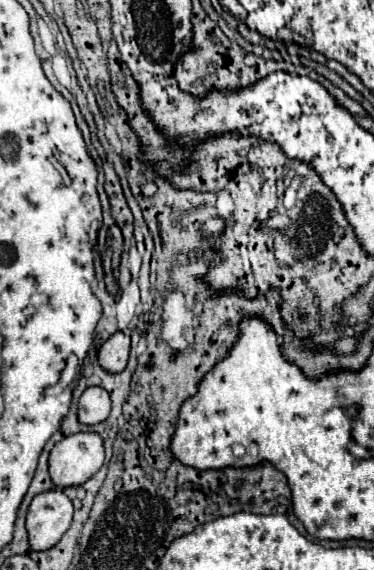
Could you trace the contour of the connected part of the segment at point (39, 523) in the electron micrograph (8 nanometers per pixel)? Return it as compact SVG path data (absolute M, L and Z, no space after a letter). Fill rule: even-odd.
M62 490L40 492L32 498L26 514L28 542L32 550L52 548L72 522L72 502Z

